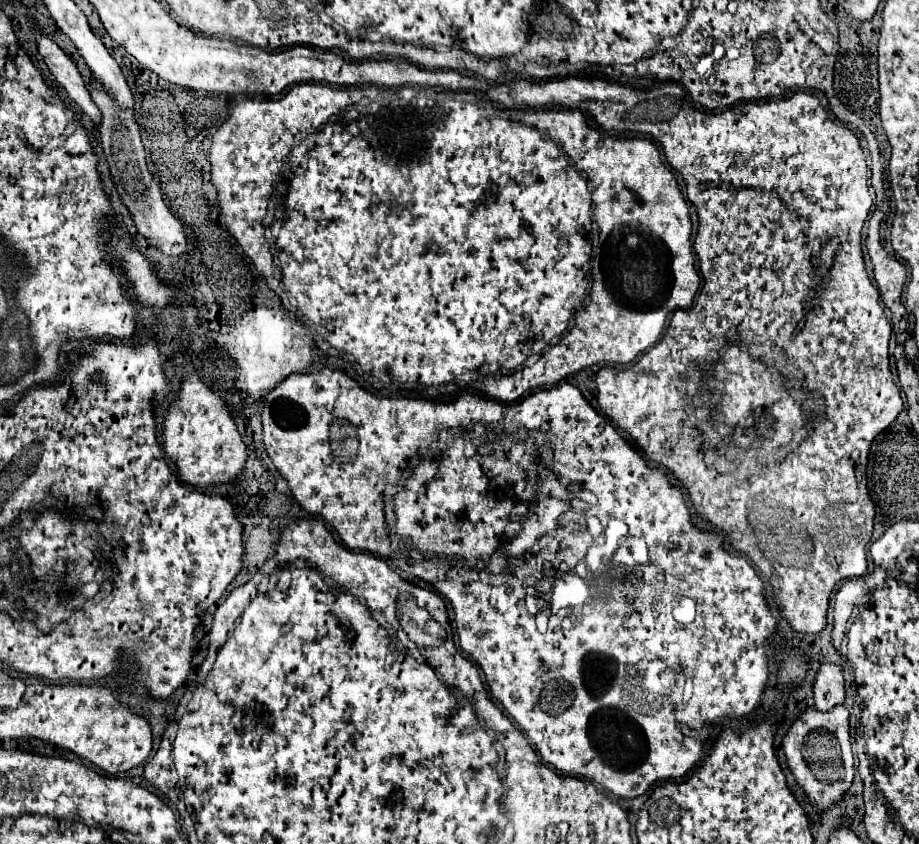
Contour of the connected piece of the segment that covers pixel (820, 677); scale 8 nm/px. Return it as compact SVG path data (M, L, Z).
M820 664L814 682L814 702L818 710L830 710L844 702L844 676L840 664Z

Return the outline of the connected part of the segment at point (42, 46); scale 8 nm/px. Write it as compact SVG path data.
M40 36L38 38L38 52L42 56L42 60L46 62L46 66L52 70L52 76L58 80L58 84L68 92L68 96L94 120L94 124L98 126L100 122L100 110L94 106L84 78L80 76L76 64L70 60L70 56L66 56L56 42L52 42L48 36Z

